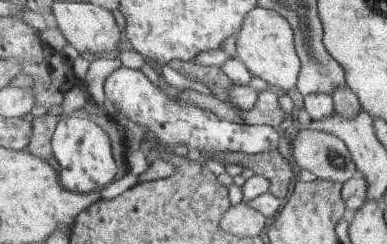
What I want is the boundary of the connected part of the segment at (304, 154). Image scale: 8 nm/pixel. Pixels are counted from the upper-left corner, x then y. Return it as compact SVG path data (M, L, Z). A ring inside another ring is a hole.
M318 129L300 130L291 153L299 168L317 177L345 183L359 175L352 153L343 138Z

